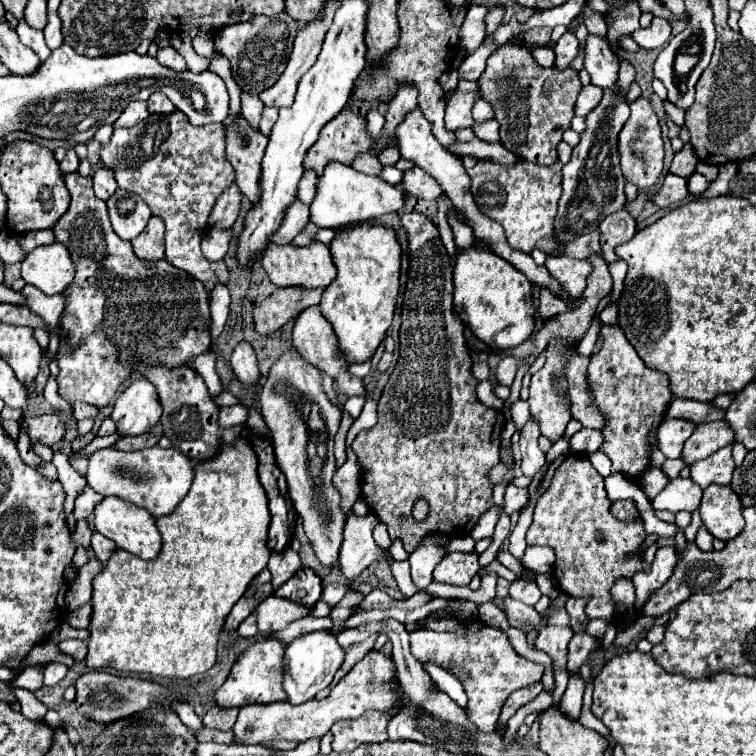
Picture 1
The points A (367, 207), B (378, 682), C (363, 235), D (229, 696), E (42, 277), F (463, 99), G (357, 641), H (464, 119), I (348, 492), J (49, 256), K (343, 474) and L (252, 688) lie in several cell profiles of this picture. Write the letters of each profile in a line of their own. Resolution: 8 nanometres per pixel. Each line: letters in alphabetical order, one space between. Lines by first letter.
A
B
C
D L
E J
F H
G
I K

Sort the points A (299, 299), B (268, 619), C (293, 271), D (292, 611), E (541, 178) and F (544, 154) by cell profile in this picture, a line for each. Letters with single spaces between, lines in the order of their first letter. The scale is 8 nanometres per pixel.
A
B D
C
E
F

